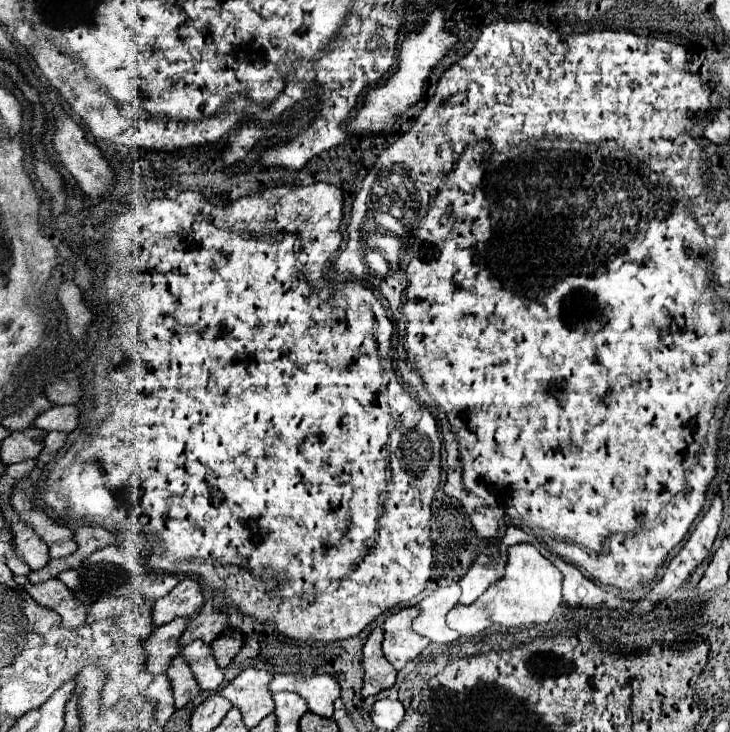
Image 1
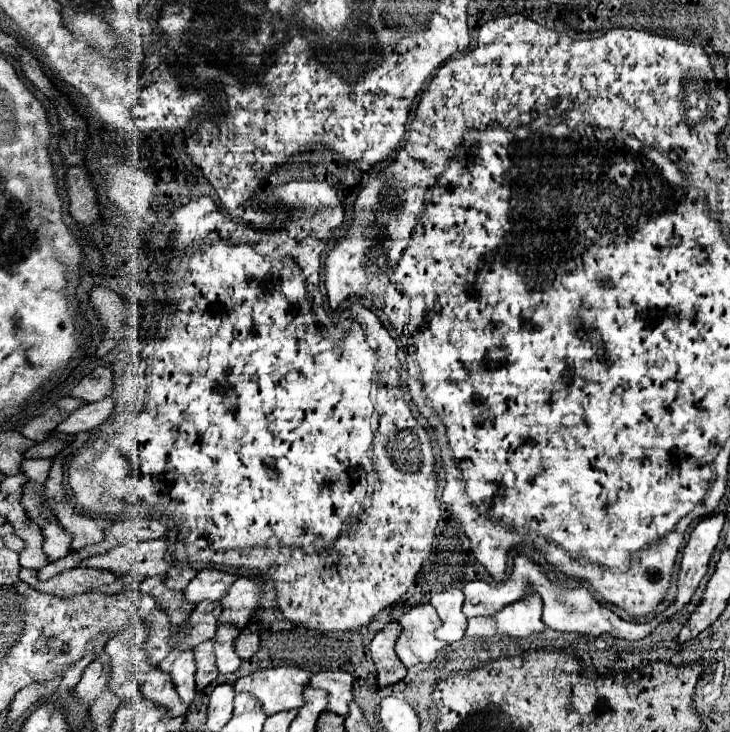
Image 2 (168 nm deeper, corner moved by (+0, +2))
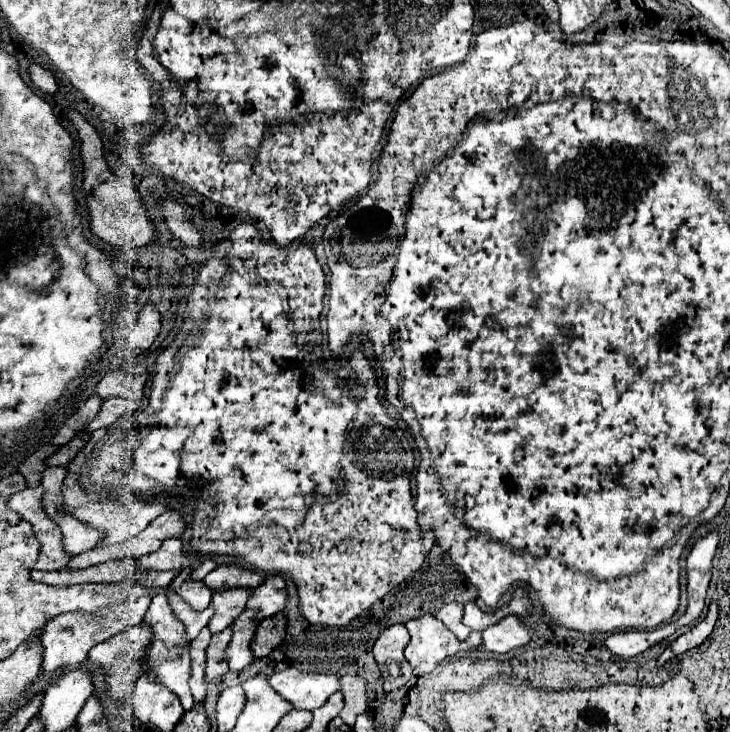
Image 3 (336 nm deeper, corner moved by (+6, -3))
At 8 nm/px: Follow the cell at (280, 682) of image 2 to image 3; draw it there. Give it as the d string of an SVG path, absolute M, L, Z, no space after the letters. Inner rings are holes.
M287 667L269 677L271 687L279 691L295 709L313 711L321 707L329 695L341 691L341 683L337 675L321 675L321 673L303 673L295 667Z

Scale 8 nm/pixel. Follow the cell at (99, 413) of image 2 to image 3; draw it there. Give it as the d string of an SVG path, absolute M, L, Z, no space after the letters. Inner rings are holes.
M109 397L107 401L103 401L99 415L91 421L91 425L87 429L95 431L95 429L109 427L117 421L117 417L121 417L125 413L133 413L137 409L139 409L139 403L135 403L135 401L129 401L129 399L123 399L123 397Z

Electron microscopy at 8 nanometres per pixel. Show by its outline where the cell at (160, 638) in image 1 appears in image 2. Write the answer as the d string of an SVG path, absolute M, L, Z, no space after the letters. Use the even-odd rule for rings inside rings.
M199 602L185 624L181 624L179 630L171 634L171 648L183 652L199 646L205 640L211 640L217 628L217 610L221 610L219 602Z

